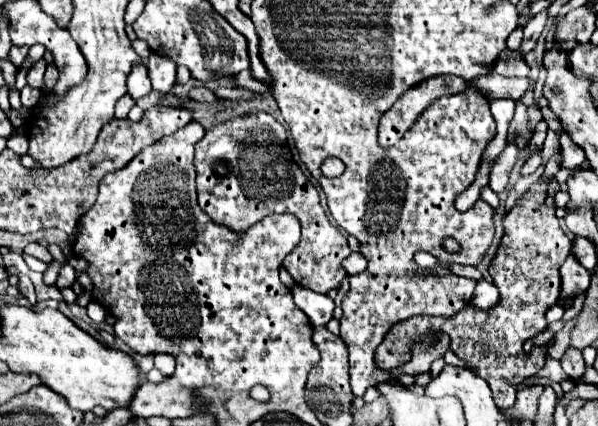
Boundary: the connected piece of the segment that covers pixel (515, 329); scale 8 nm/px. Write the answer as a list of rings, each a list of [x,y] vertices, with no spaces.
[[[551,179],[549,183],[537,181],[503,217],[505,233],[489,265],[489,273],[495,275],[495,285],[500,293],[497,305],[487,311],[467,305],[453,317],[419,315],[395,323],[375,353],[377,365],[381,369],[393,369],[407,363],[413,343],[431,341],[434,335],[447,333],[451,337],[453,353],[473,371],[479,371],[483,379],[487,379],[493,389],[497,407],[513,407],[519,385],[545,365],[547,351],[553,345],[551,339],[543,347],[533,347],[531,353],[523,351],[525,341],[537,337],[547,329],[545,309],[551,303],[557,303],[561,297],[559,267],[573,245],[559,227],[551,191],[559,191],[555,179]]]

